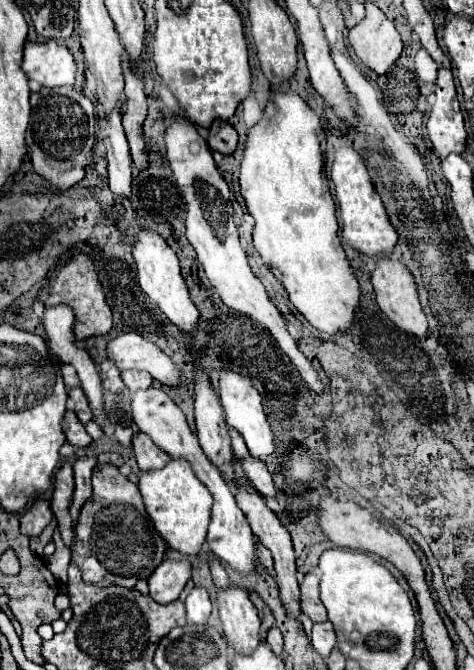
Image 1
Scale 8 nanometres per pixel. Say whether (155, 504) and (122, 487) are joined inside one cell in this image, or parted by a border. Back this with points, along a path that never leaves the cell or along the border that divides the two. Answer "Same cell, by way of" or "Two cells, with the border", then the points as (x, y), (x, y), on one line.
Two cells, with the border (137, 484), (143, 496), (146, 512), (150, 520), (152, 520), (156, 532), (164, 539), (167, 548)

